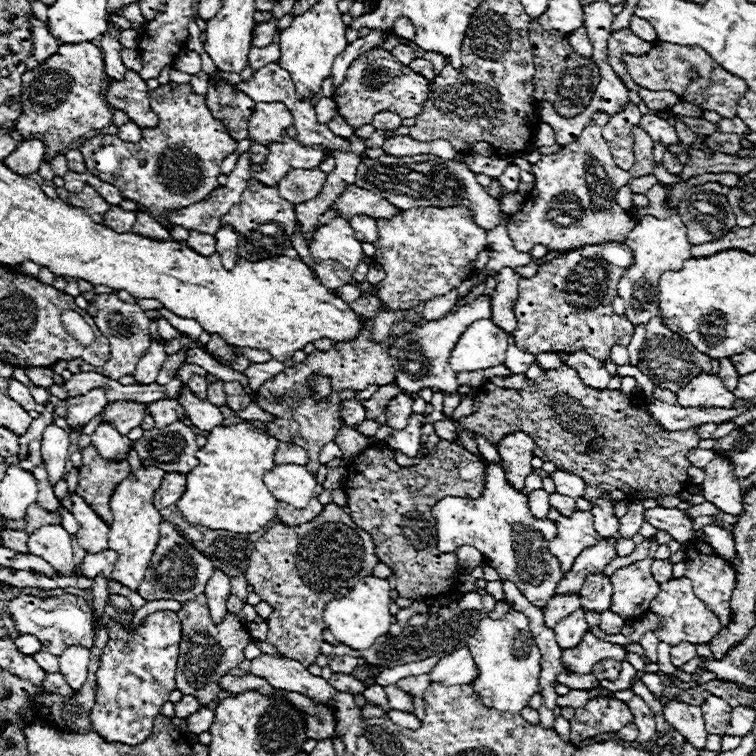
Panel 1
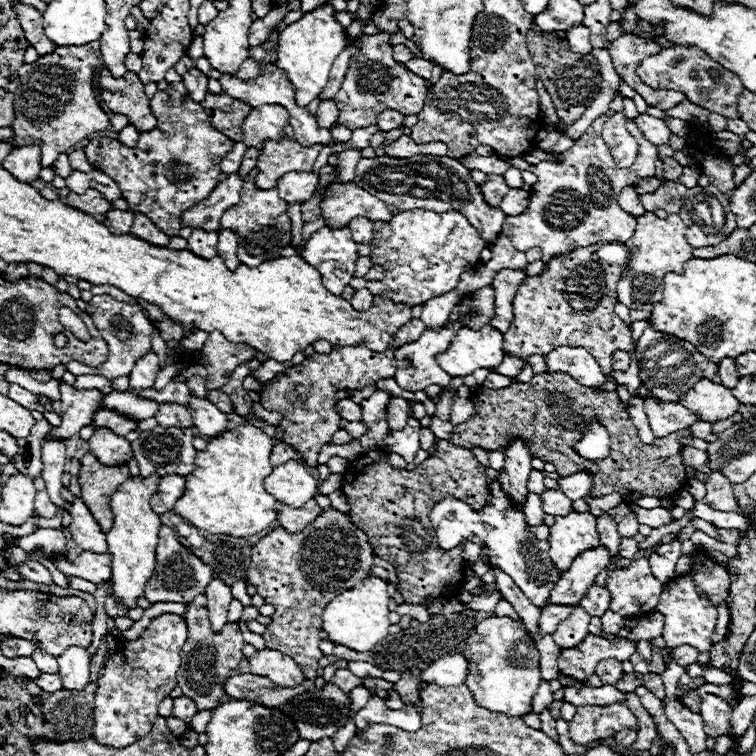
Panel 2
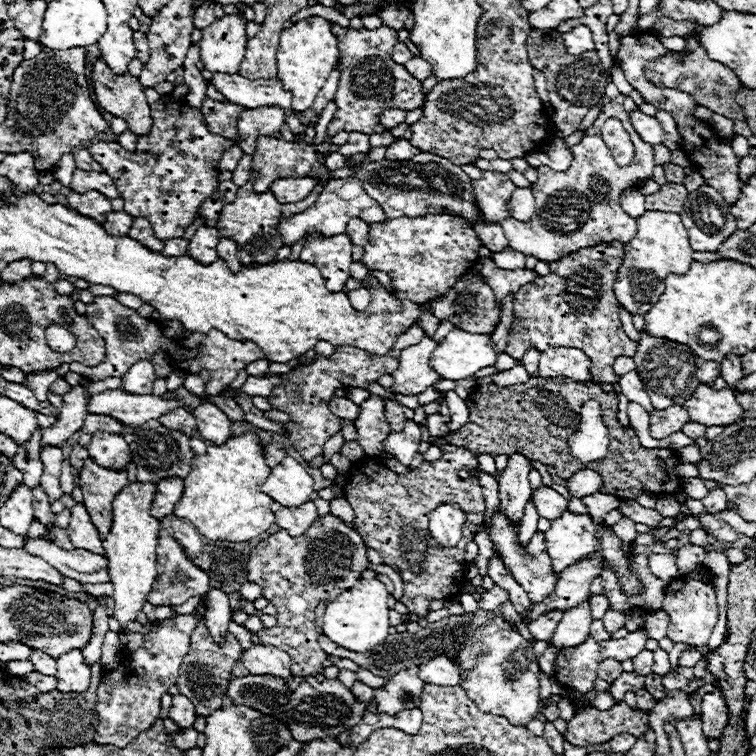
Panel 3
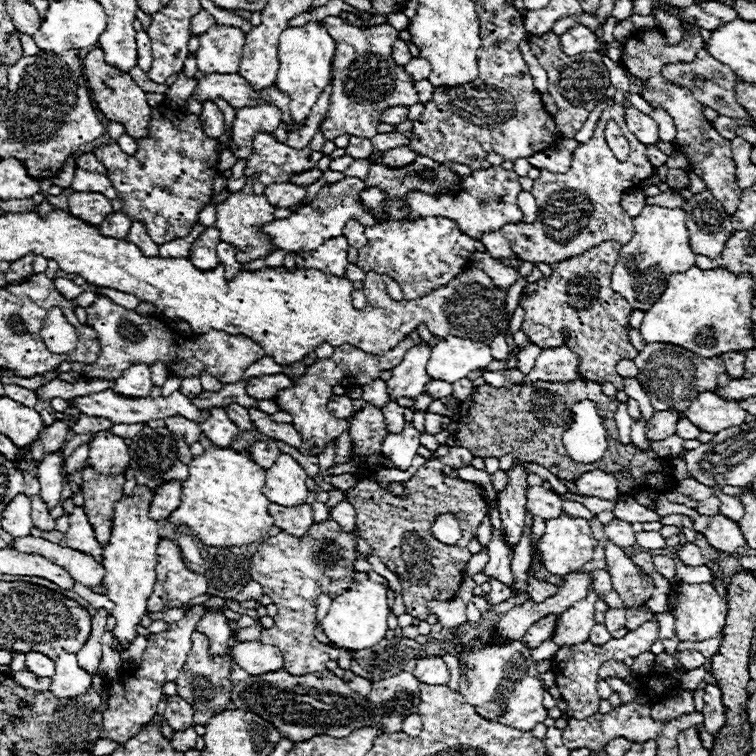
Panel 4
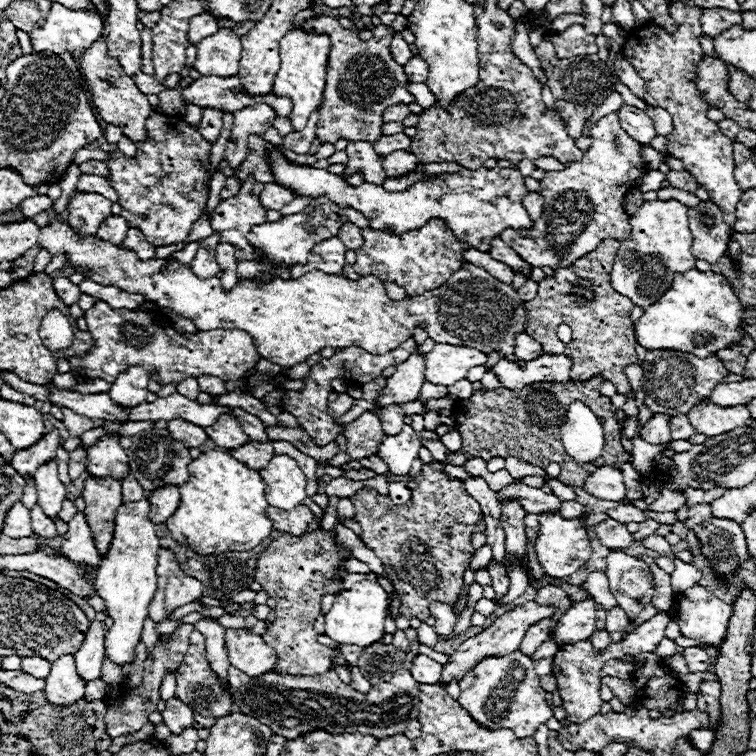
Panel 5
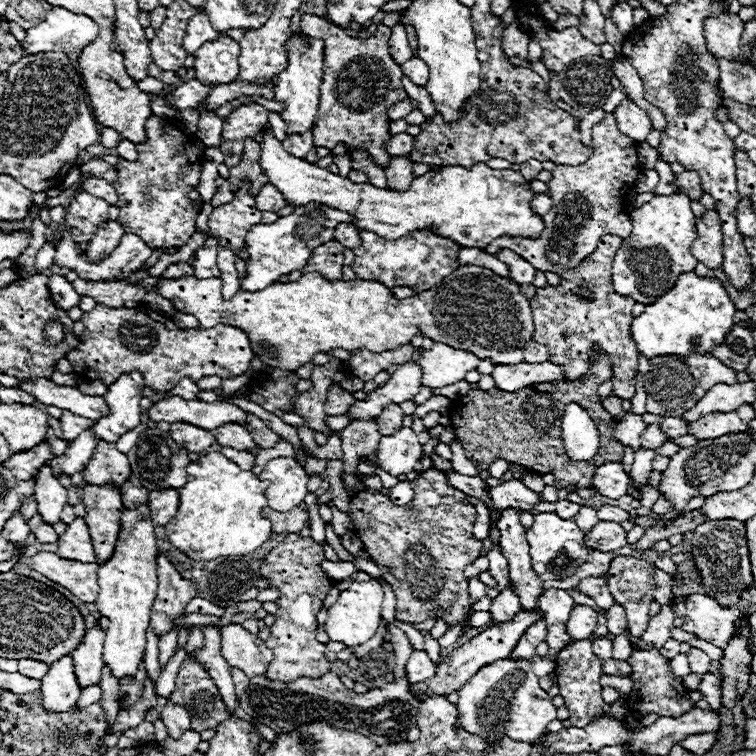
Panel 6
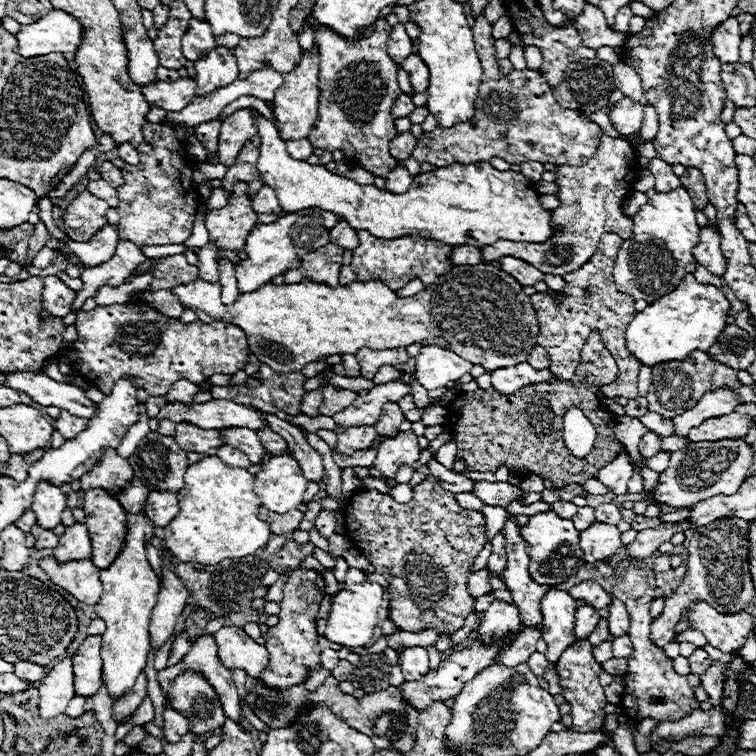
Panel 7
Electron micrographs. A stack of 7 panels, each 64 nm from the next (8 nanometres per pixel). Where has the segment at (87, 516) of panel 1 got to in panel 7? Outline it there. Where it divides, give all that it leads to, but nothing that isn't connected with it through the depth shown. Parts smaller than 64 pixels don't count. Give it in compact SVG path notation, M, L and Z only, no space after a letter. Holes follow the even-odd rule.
M72 524L66 528L64 536L60 536L60 544L54 550L54 558L64 564L70 560L88 560L92 556L90 536L84 524Z

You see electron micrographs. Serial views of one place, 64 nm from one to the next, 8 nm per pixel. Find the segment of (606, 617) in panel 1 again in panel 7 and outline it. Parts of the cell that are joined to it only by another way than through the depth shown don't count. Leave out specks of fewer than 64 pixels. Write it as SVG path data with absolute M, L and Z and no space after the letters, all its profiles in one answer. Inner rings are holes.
M612 600L612 604L610 604L610 616L608 616L608 626L610 626L610 634L612 636L628 636L630 614L628 614L624 602Z

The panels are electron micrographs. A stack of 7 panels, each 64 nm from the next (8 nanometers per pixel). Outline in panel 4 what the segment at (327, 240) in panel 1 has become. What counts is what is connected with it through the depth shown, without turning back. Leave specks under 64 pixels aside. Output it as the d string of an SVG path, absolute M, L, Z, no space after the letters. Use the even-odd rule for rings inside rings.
M330 238L328 242L320 244L316 250L306 254L304 258L296 260L296 268L316 268L328 276L342 278L346 274L346 260L348 256L348 242L340 238Z

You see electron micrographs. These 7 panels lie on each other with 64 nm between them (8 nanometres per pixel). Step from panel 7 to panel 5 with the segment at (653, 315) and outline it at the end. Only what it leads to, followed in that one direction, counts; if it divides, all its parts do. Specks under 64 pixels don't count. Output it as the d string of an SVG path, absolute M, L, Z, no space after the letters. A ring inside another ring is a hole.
M692 268L684 274L676 274L670 290L662 294L654 306L644 310L634 324L634 334L636 342L646 350L680 350L706 358L720 350L720 346L730 346L740 340L740 330L744 326L742 316L744 308L724 276Z

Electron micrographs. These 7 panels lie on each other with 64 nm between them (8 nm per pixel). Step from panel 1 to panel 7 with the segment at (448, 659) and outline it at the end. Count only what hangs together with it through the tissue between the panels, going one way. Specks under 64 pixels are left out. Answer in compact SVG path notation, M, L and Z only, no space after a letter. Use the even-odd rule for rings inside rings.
M422 646L404 648L402 652L398 652L398 664L408 682L418 680L420 676L424 676L430 670L428 668L428 650Z

